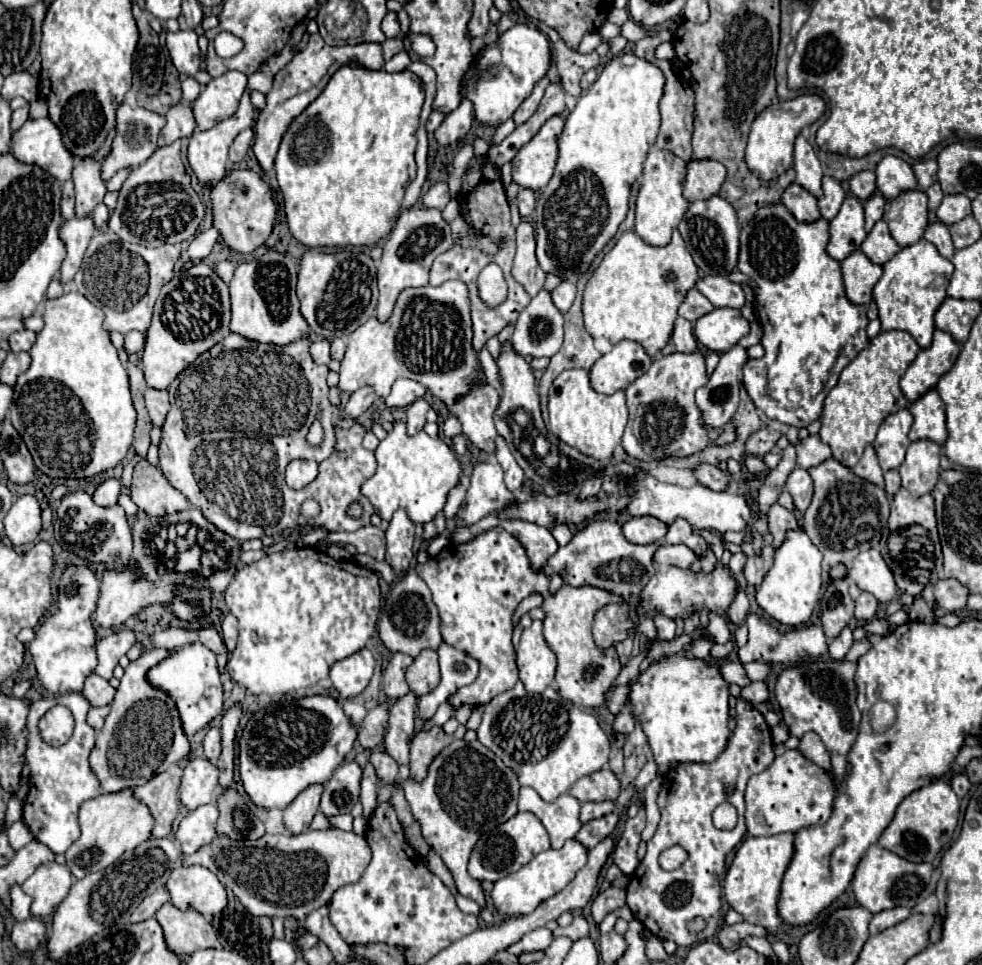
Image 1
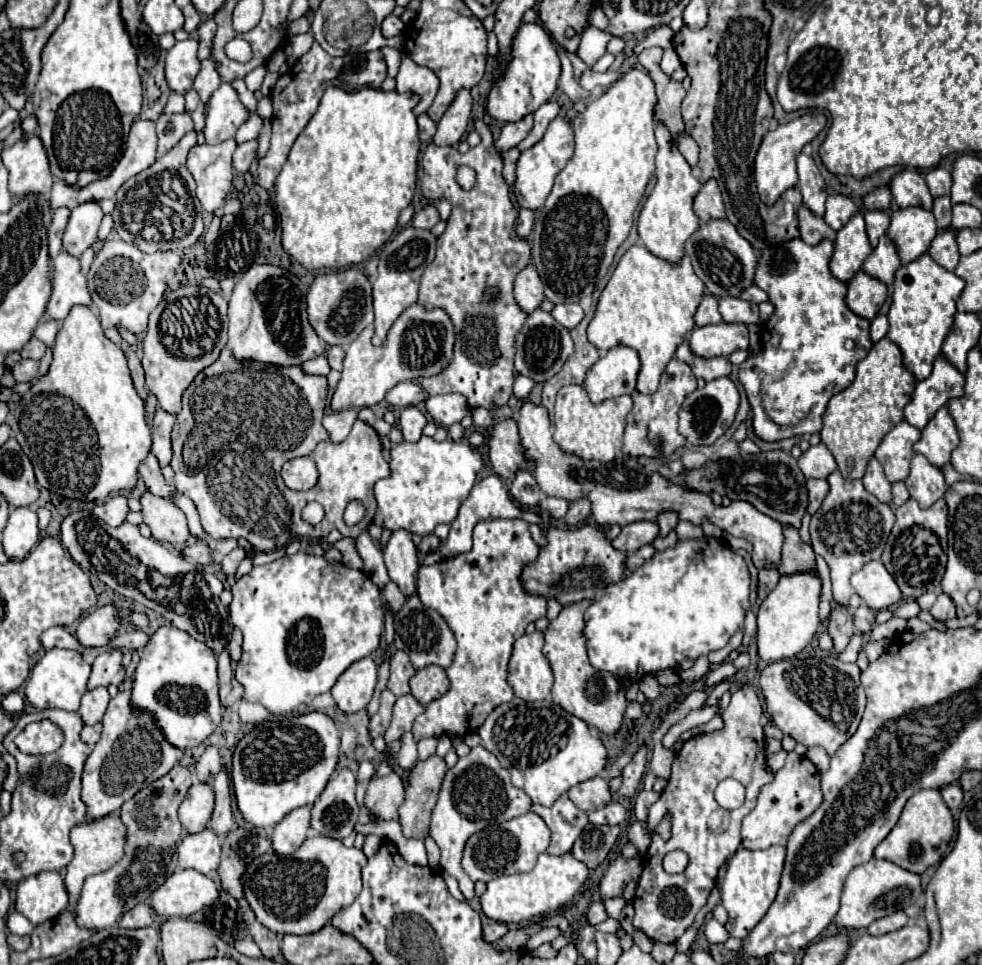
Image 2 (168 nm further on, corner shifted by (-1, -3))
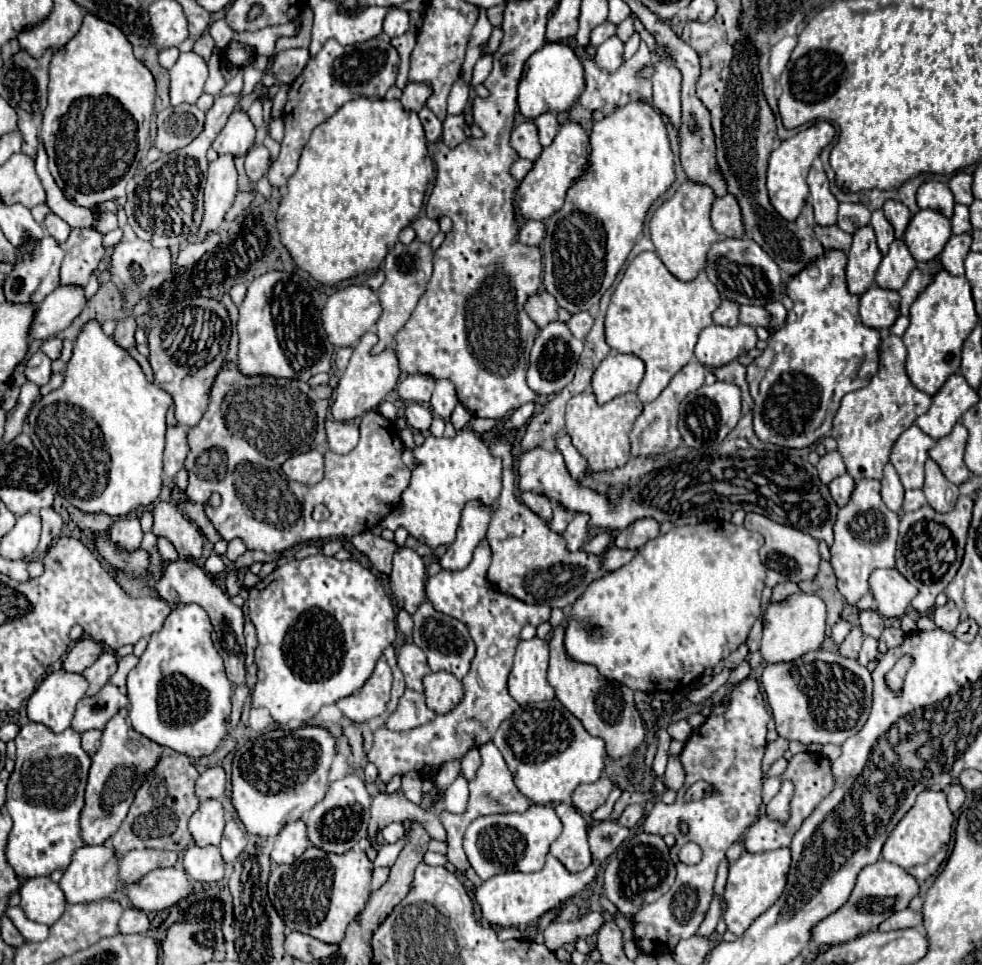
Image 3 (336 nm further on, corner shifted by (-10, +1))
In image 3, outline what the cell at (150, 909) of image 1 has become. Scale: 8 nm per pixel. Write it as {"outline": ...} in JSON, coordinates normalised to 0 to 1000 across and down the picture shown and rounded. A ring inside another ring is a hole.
{"outline":[[[127,942],[121,954],[121,967],[133,969],[133,967],[150,967],[152,965],[152,952],[144,942]]]}

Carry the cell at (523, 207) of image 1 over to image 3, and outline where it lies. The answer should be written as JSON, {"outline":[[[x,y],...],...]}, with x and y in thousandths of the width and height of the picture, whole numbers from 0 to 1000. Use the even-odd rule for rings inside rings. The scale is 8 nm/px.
{"outline":[[[537,229],[529,239],[529,250],[533,254],[549,254],[555,246],[555,235],[551,229]]]}

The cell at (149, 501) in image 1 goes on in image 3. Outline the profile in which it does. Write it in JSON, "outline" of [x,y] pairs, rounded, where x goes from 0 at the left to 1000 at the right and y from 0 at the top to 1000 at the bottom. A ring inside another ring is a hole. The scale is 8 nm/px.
{"outline":[[[162,519],[158,523],[156,536],[156,552],[174,561],[184,579],[201,581],[207,575],[207,554],[203,546],[199,542],[195,544],[195,540],[186,536],[186,532],[176,521]]]}

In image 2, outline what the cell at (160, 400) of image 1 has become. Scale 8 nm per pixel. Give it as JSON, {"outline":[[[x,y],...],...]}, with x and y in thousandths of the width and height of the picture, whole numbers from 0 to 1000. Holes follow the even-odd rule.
{"outline":[[[165,422],[159,424],[155,434],[155,469],[161,474],[163,482],[173,480],[175,465],[173,465],[173,447],[179,432],[175,428],[169,428]]]}

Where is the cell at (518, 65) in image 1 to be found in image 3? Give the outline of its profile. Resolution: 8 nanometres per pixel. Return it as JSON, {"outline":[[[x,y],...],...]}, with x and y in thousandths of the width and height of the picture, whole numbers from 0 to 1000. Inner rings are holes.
{"outline":[[[559,45],[553,51],[545,53],[535,65],[533,80],[529,86],[529,115],[537,123],[545,123],[553,117],[579,115],[588,109],[590,96],[594,96],[594,88],[596,74],[584,51],[573,45]]]}

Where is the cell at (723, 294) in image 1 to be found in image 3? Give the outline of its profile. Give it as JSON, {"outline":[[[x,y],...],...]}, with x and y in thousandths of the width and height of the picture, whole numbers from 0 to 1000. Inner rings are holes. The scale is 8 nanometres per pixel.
{"outline":[[[757,316],[753,324],[753,335],[765,337],[765,339],[783,339],[783,324],[779,318],[769,318],[769,316]]]}

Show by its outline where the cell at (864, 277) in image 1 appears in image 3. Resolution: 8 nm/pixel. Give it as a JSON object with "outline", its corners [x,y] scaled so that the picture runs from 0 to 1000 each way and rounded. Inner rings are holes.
{"outline":[[[887,297],[875,310],[877,310],[875,326],[877,326],[879,337],[883,337],[887,341],[895,341],[895,343],[907,341],[907,337],[915,328],[918,308],[913,302]]]}

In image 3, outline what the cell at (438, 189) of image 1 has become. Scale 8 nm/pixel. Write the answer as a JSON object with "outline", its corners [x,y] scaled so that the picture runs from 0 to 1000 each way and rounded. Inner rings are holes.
{"outline":[[[427,225],[419,231],[419,235],[423,237],[425,241],[425,250],[431,250],[431,252],[437,252],[445,241],[447,241],[447,231],[443,227],[437,227],[437,225]]]}

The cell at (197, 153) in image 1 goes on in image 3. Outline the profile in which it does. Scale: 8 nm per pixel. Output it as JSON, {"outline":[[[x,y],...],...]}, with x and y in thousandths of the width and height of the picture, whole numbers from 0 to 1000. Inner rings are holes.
{"outline":[[[227,161],[221,167],[213,169],[211,192],[207,196],[209,223],[201,241],[203,248],[211,246],[213,241],[225,235],[227,225],[235,217],[241,198],[243,198],[243,192],[241,192],[241,177],[239,177],[237,163]]]}

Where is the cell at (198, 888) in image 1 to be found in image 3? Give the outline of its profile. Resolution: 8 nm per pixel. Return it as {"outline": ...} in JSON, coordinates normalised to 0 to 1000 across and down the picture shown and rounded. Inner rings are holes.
{"outline":[[[156,901],[144,913],[135,917],[125,917],[127,927],[133,938],[144,944],[166,944],[197,925],[197,915],[192,913],[188,901]]]}

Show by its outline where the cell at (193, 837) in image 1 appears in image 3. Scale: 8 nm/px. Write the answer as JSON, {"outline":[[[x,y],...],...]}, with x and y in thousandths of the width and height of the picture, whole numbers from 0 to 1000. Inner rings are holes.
{"outline":[[[192,878],[186,888],[188,903],[195,913],[201,915],[221,915],[229,907],[229,894],[225,890],[223,878]]]}

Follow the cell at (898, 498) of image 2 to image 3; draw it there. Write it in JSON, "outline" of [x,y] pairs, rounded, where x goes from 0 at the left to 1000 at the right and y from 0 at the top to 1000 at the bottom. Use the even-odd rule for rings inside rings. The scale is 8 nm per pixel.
{"outline":[[[936,507],[922,509],[922,519],[920,519],[920,530],[932,530],[942,523],[942,513]]]}

